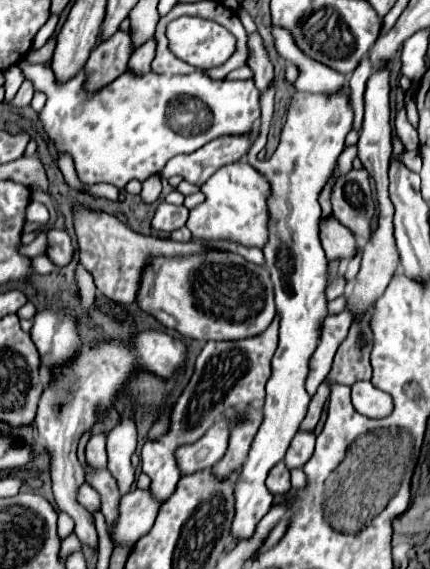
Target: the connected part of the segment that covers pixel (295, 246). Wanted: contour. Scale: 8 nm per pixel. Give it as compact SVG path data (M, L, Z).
M343 87L339 93L329 93L329 95L319 95L319 93L295 93L293 101L289 105L289 115L287 123L281 133L281 141L273 157L263 163L257 161L253 163L255 169L259 169L271 183L271 197L269 197L269 211L271 211L271 221L269 221L269 243L265 245L265 267L271 273L271 281L275 285L275 303L277 311L281 317L281 329L279 329L279 347L273 357L273 373L271 379L267 381L267 397L265 397L265 417L263 423L251 443L249 457L243 465L243 471L235 483L235 521L233 521L233 535L237 539L247 539L253 535L255 525L261 521L261 517L271 509L273 505L273 495L265 487L267 473L273 465L283 461L289 443L293 435L299 429L299 423L303 421L307 407L311 403L311 395L305 389L305 381L309 375L309 361L311 355L315 353L319 339L321 339L321 329L323 321L327 317L327 277L329 277L329 259L323 253L323 247L319 245L319 217L321 217L321 207L319 207L319 191L323 189L327 177L331 175L339 153L345 147L345 137L353 127L353 107L349 99L349 89Z

